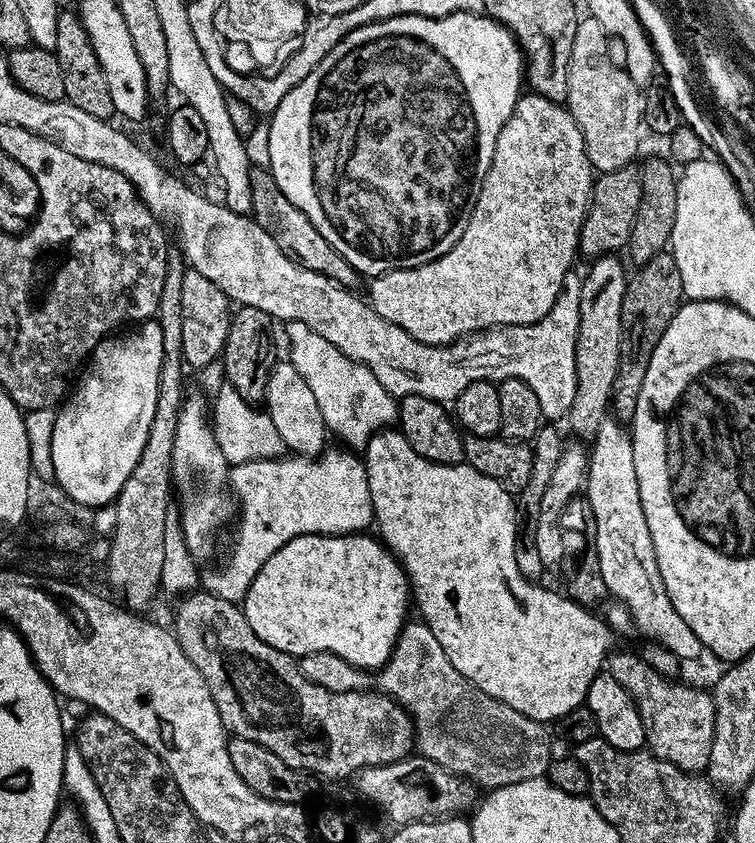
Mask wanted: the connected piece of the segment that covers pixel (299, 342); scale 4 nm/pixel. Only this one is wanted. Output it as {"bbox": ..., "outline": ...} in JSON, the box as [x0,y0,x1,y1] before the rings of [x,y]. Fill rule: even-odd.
{"bbox":[286,321,397,449],"outline":[[[287,321],[286,328],[288,352],[292,355],[289,356],[290,363],[298,370],[298,374],[302,374],[302,378],[306,378],[329,429],[335,435],[337,432],[349,444],[345,444],[349,449],[363,449],[377,432],[397,423],[397,397],[385,390],[369,368],[353,364],[350,358],[341,354],[338,346],[330,346],[322,334],[302,322]]]}

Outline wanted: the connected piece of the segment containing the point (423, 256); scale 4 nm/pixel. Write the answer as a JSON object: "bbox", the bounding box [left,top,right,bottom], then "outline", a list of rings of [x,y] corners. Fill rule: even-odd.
{"bbox":[269,12,523,278],"outline":[[[455,12],[449,16],[395,16],[385,20],[376,20],[366,26],[358,26],[354,30],[350,30],[350,34],[343,36],[338,42],[338,46],[334,46],[334,50],[330,50],[330,54],[326,54],[326,58],[322,58],[322,62],[318,62],[318,66],[309,70],[306,78],[302,78],[302,82],[298,82],[298,86],[294,86],[294,90],[290,90],[290,94],[286,94],[286,98],[282,98],[282,102],[276,107],[275,112],[271,113],[269,148],[272,176],[276,179],[276,185],[282,190],[282,194],[286,194],[286,198],[290,202],[294,202],[294,206],[298,206],[298,210],[302,210],[302,214],[306,214],[306,218],[310,218],[310,222],[316,227],[318,234],[322,234],[322,238],[326,238],[326,242],[330,242],[330,246],[334,246],[334,250],[338,250],[338,254],[342,254],[342,258],[346,262],[350,262],[353,268],[359,270],[363,275],[365,272],[368,278],[378,277],[384,272],[392,271],[393,268],[411,268],[417,264],[425,264],[431,260],[442,258],[442,254],[449,252],[454,246],[454,242],[458,242],[458,238],[462,238],[462,230],[466,230],[466,226],[470,222],[474,202],[478,202],[478,194],[482,190],[486,170],[490,170],[490,162],[494,158],[494,146],[498,142],[498,134],[502,130],[502,126],[506,126],[516,101],[522,95],[522,89],[520,89],[520,84],[522,88],[522,71],[523,57],[515,36],[499,20],[493,20],[491,16],[480,12]]]}

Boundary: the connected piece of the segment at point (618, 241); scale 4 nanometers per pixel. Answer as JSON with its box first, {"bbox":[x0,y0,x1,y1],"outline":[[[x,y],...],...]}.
{"bbox":[579,166,642,258],"outline":[[[629,166],[599,173],[593,179],[592,200],[588,203],[588,212],[582,222],[579,255],[595,258],[619,253],[627,245],[630,230],[634,230],[634,218],[638,214],[641,202],[642,182],[635,167]]]}

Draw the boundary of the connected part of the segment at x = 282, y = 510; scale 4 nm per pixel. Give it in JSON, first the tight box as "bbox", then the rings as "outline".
{"bbox":[203,450,374,601],"outline":[[[328,450],[319,458],[288,454],[275,460],[252,460],[231,465],[228,482],[233,497],[238,501],[240,525],[236,528],[236,541],[232,544],[232,553],[229,554],[228,561],[213,572],[203,573],[203,587],[227,600],[243,601],[258,570],[262,570],[262,566],[266,566],[266,562],[270,562],[270,558],[278,554],[278,550],[282,550],[286,542],[299,536],[342,536],[363,533],[367,529],[364,527],[367,524],[371,525],[374,520],[368,475],[364,469],[364,461],[359,455],[348,450],[343,451]]]}

